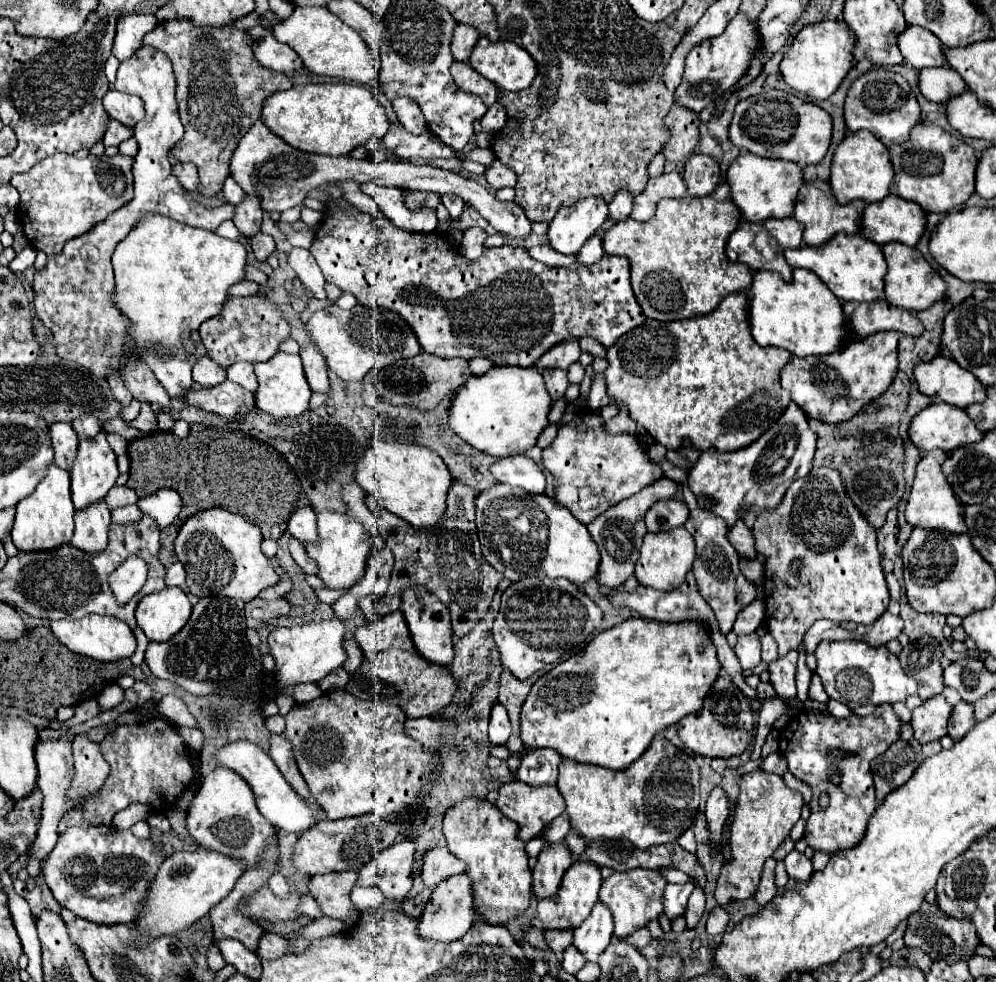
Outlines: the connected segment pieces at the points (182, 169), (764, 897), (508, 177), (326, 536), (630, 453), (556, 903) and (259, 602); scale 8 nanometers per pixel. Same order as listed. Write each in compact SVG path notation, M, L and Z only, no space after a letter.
M176 163L172 167L174 175L178 177L180 185L186 189L186 191L192 191L192 193L200 193L200 177L198 177L198 169L194 163Z
M770 857L770 859L764 863L762 881L760 881L758 891L754 893L754 897L756 897L756 901L758 901L760 905L770 903L770 901L776 897L776 893L778 893L778 887L776 887L776 883L774 883L774 867L776 867L776 861Z
M500 159L492 161L492 165L486 171L486 179L494 189L504 189L504 187L516 185L516 173L512 171L512 167L500 163Z
M332 509L320 511L318 535L320 535L320 543L312 543L312 547L306 547L306 551L316 561L318 577L326 583L328 589L352 587L352 583L358 583L364 577L368 555L384 547L384 541L380 537L370 533L358 519L352 519L344 511L332 511Z
M584 409L574 415L570 423L560 425L554 443L544 449L542 461L554 477L558 503L562 503L582 525L588 525L606 509L642 491L664 475L660 465L648 457L646 447L636 435L614 435L606 431L602 415L594 409Z
M588 859L574 861L572 867L568 867L568 871L564 873L564 879L560 881L560 889L556 891L556 895L538 901L536 915L542 923L542 929L544 931L576 929L588 917L588 911L592 911L594 903L598 901L600 885L602 885L602 875L600 875L600 867L596 863L590 863Z
M256 597L246 603L246 625L256 629L260 623L266 623L272 617L280 617L280 615L288 615L288 613L290 613L290 603L284 601L284 597L274 599L274 601Z

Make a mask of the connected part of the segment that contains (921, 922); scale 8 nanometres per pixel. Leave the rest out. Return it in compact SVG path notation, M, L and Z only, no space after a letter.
M936 909L936 911L916 911L908 917L904 943L906 943L906 947L920 947L932 959L944 959L946 963L954 963L956 959L968 961L968 957L974 955L974 949L980 941L968 919L960 921L960 919L954 919L946 913L942 913L940 909Z

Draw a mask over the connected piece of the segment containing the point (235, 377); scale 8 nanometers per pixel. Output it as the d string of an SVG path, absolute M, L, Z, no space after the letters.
M240 361L240 363L234 363L232 367L228 367L228 379L246 387L248 391L258 389L258 379L254 375L254 365L248 363L248 361Z

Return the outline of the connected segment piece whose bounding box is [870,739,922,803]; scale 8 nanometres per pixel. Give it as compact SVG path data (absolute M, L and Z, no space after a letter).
M916 739L894 741L882 755L872 761L872 775L878 803L896 787L904 785L922 763L922 749Z

